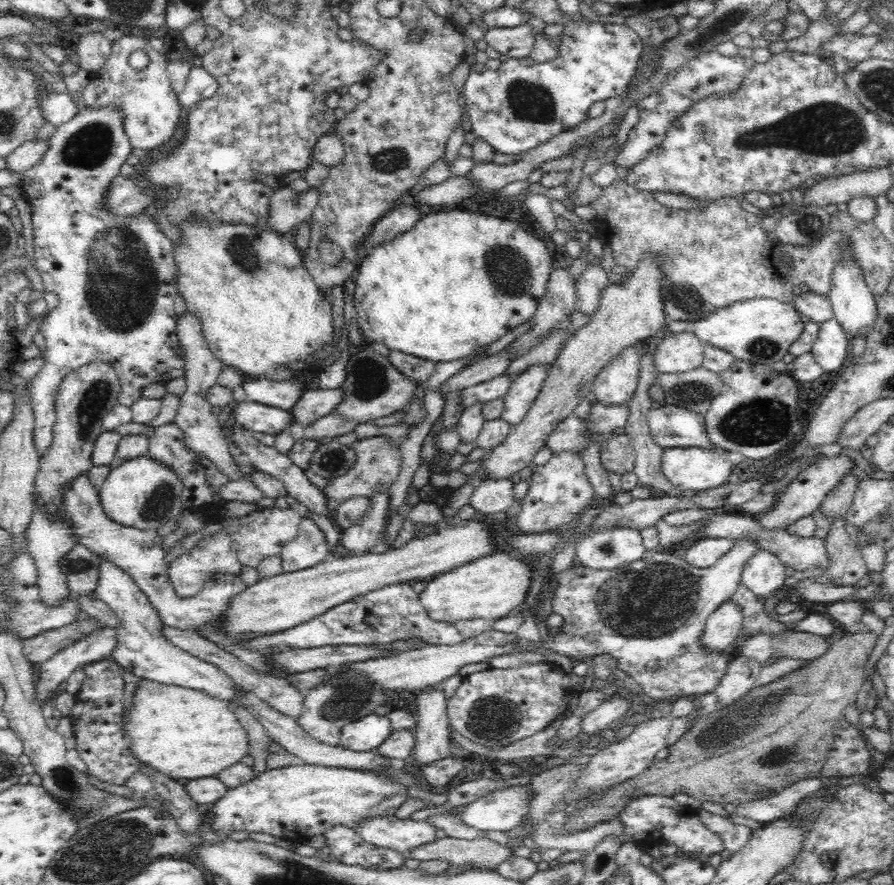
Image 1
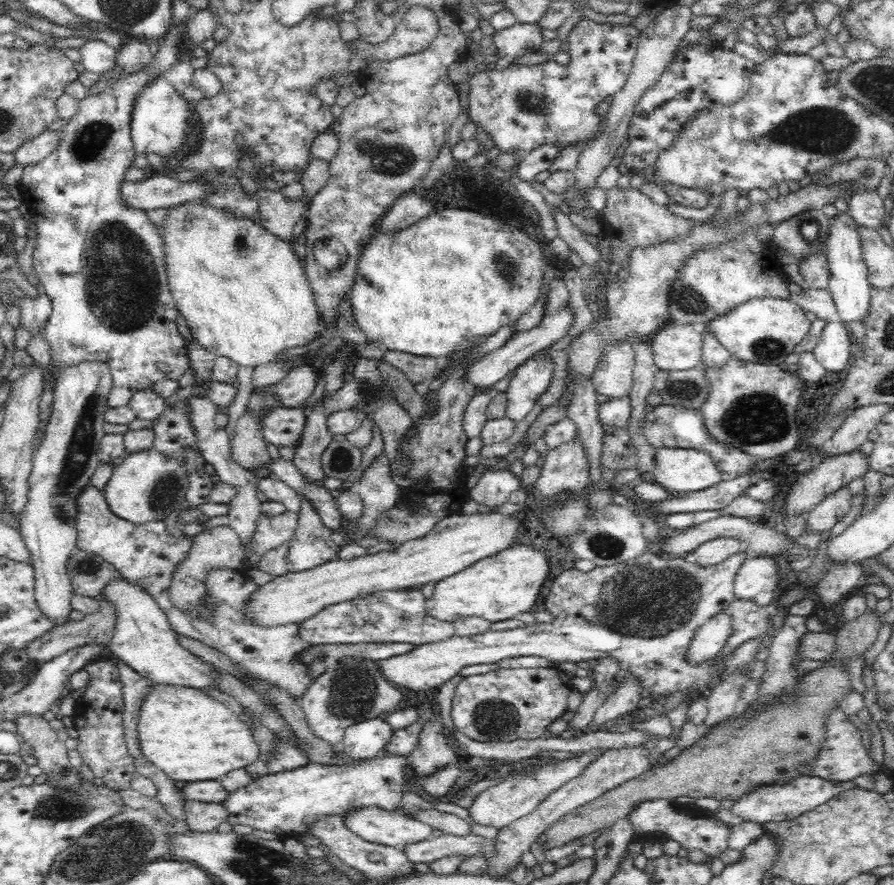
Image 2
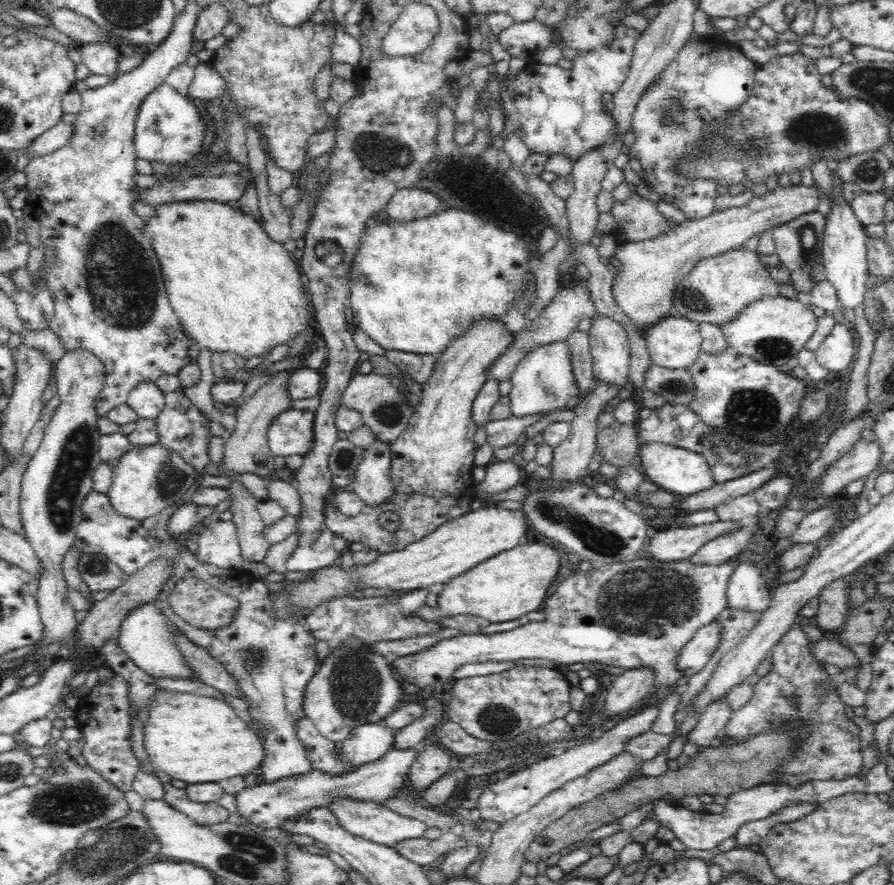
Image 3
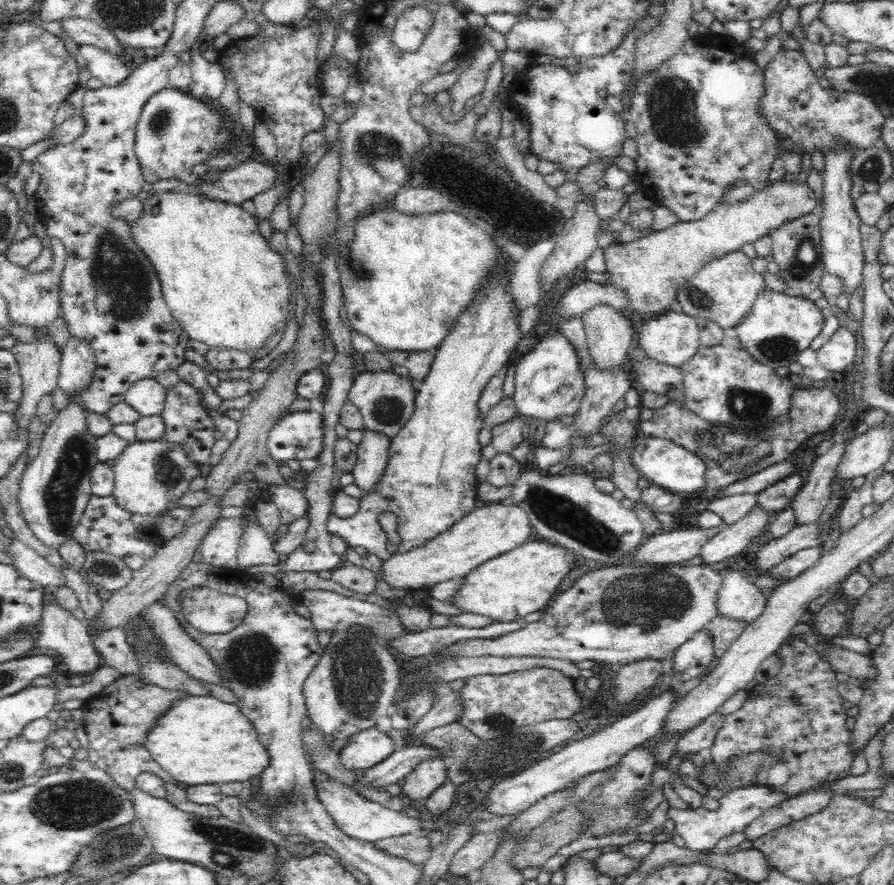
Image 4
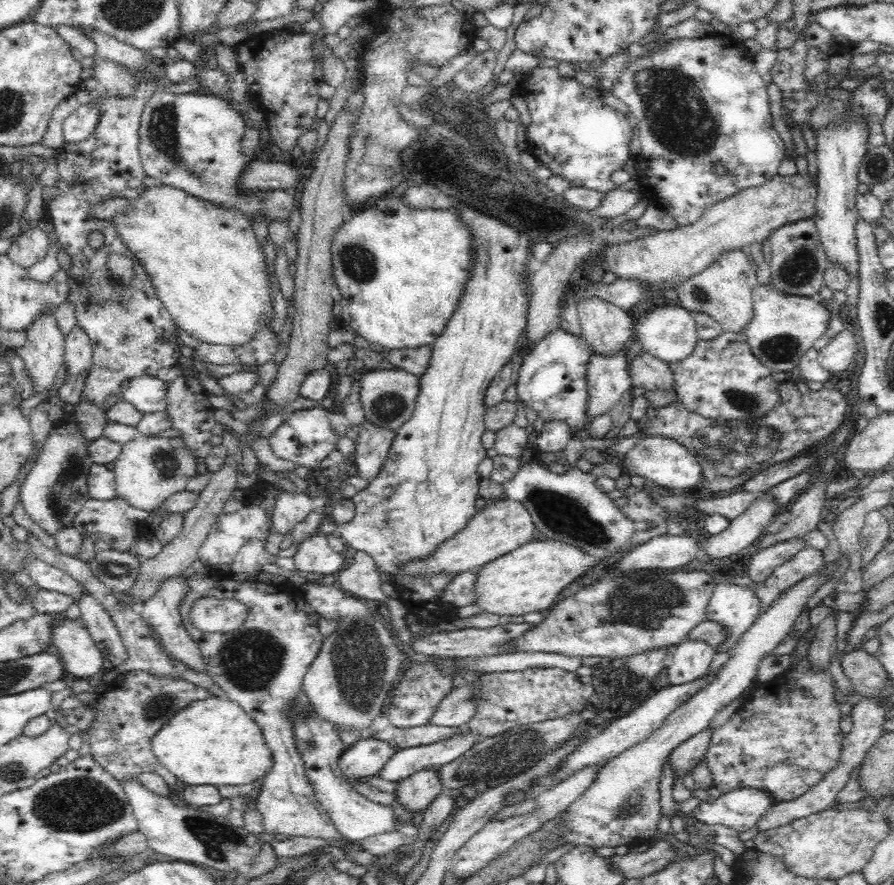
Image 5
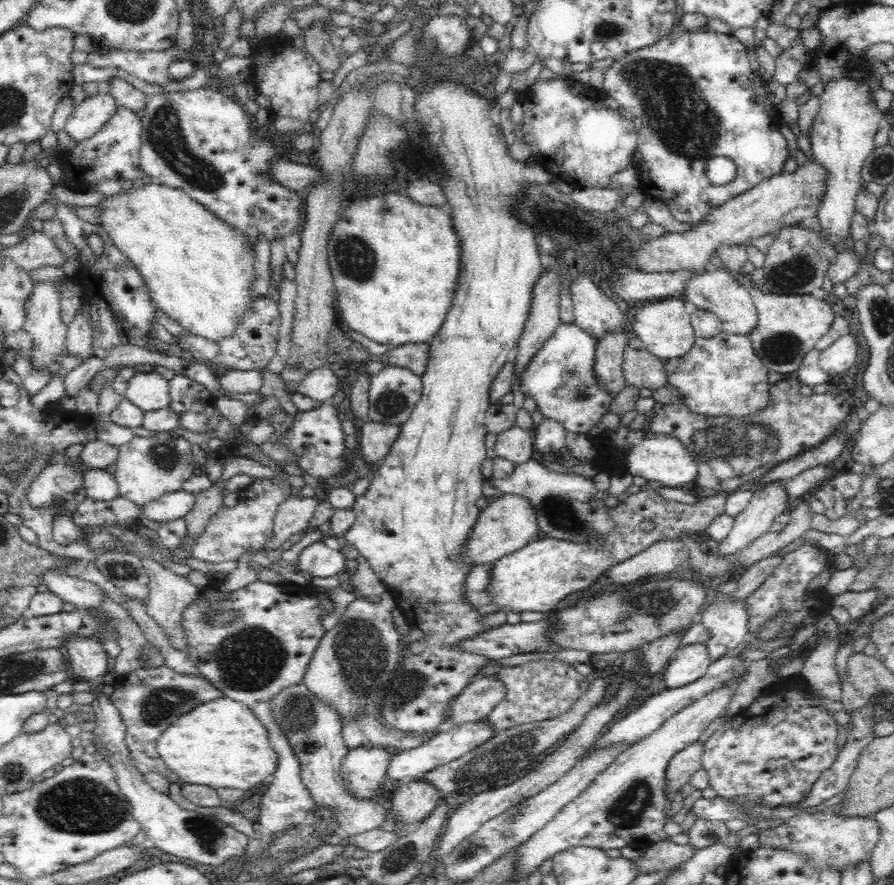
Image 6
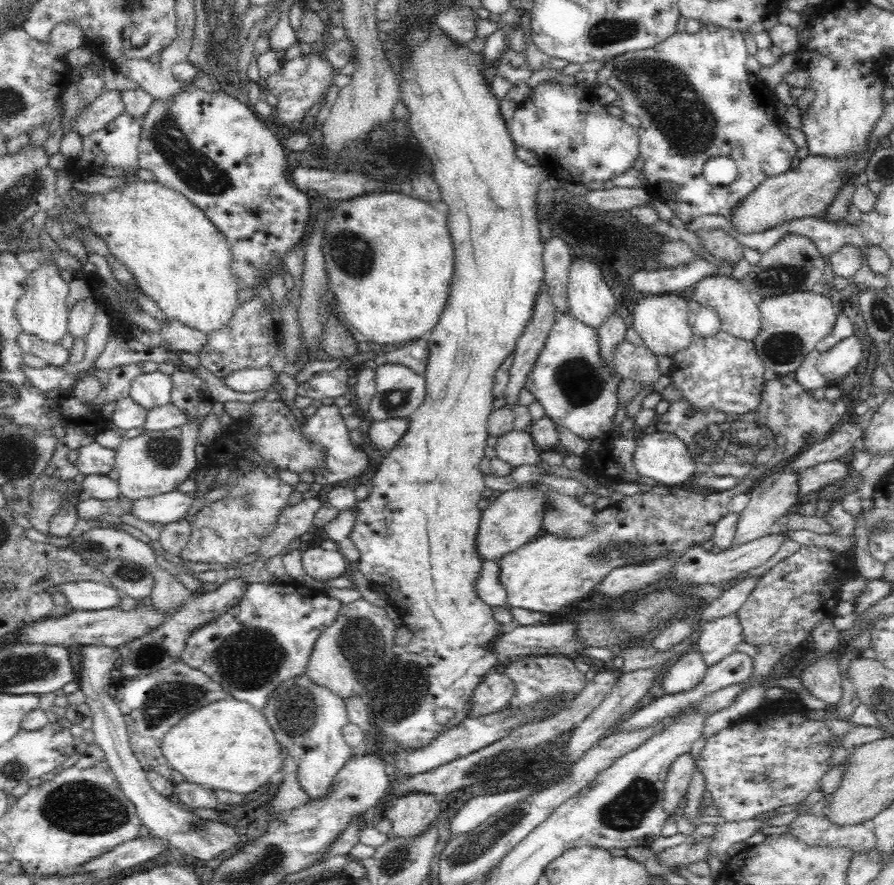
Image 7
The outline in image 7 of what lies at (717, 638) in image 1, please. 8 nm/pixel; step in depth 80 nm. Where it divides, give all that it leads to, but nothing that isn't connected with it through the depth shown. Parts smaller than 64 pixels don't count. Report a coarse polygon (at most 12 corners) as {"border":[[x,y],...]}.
{"border":[[694,642],[665,673],[660,691],[686,692],[708,670]]}

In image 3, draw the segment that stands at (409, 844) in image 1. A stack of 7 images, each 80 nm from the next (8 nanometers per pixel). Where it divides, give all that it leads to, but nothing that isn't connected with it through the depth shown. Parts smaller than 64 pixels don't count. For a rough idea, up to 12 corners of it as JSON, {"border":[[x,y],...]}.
{"border":[[338,799],[342,829],[394,847],[429,828],[370,801]]}

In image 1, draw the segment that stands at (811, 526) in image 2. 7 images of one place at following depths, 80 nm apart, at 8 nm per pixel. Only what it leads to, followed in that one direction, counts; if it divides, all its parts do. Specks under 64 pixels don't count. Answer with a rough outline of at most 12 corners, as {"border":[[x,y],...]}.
{"border":[[859,467],[825,496],[819,509],[830,519],[847,516],[859,482]]}

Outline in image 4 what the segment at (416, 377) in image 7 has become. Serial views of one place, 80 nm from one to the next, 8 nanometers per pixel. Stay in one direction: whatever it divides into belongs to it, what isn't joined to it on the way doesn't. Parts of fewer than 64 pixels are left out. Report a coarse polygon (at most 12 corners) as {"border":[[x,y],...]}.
{"border":[[360,370],[347,395],[364,429],[392,438],[415,410],[412,380]]}

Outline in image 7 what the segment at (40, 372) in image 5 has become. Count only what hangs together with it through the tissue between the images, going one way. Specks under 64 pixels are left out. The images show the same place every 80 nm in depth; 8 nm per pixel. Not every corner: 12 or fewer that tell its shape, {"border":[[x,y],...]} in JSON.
{"border":[[54,261],[28,274],[15,304],[22,330],[61,344],[69,283]]}

